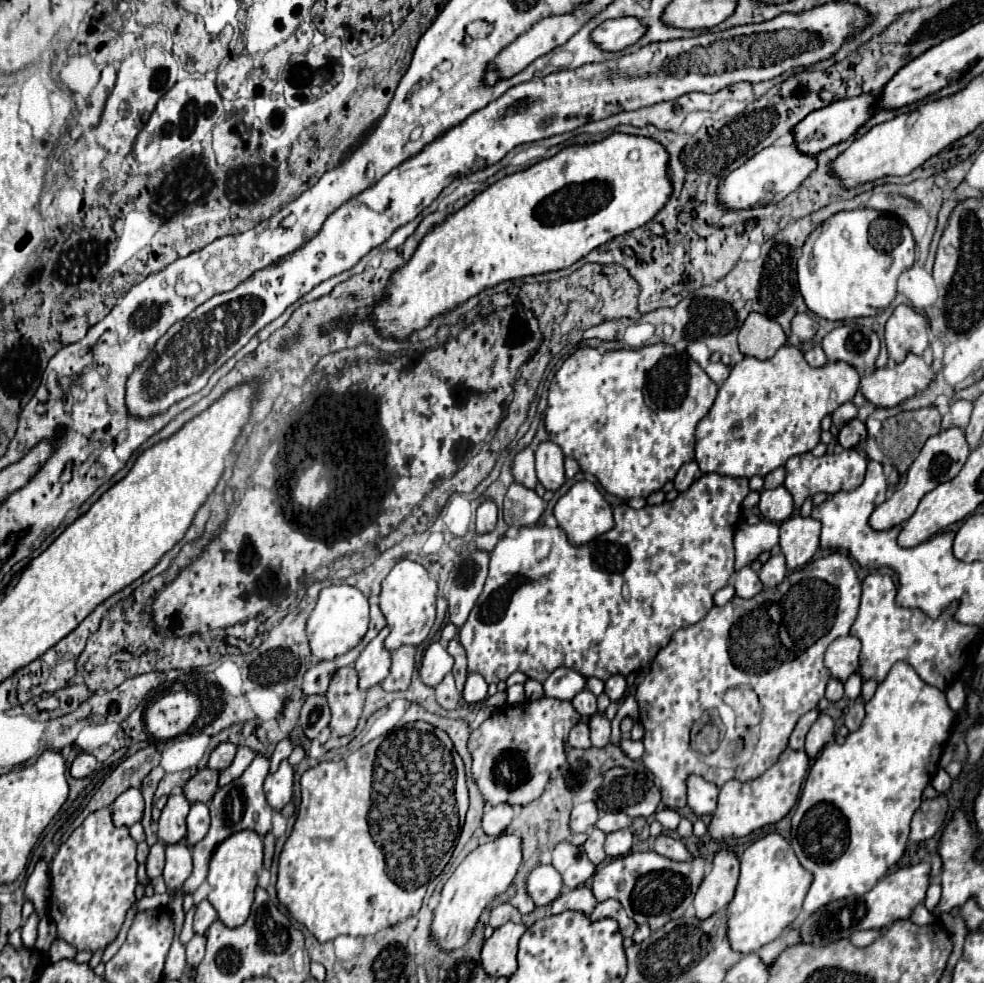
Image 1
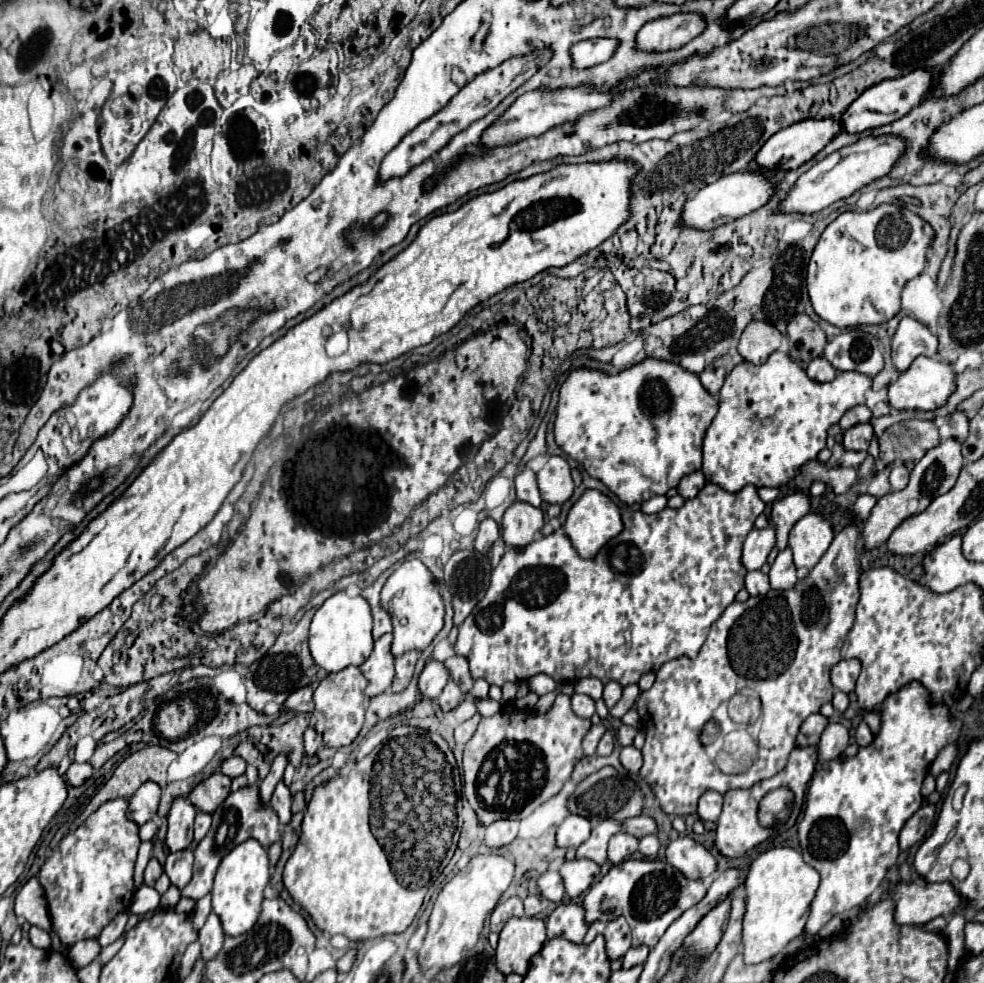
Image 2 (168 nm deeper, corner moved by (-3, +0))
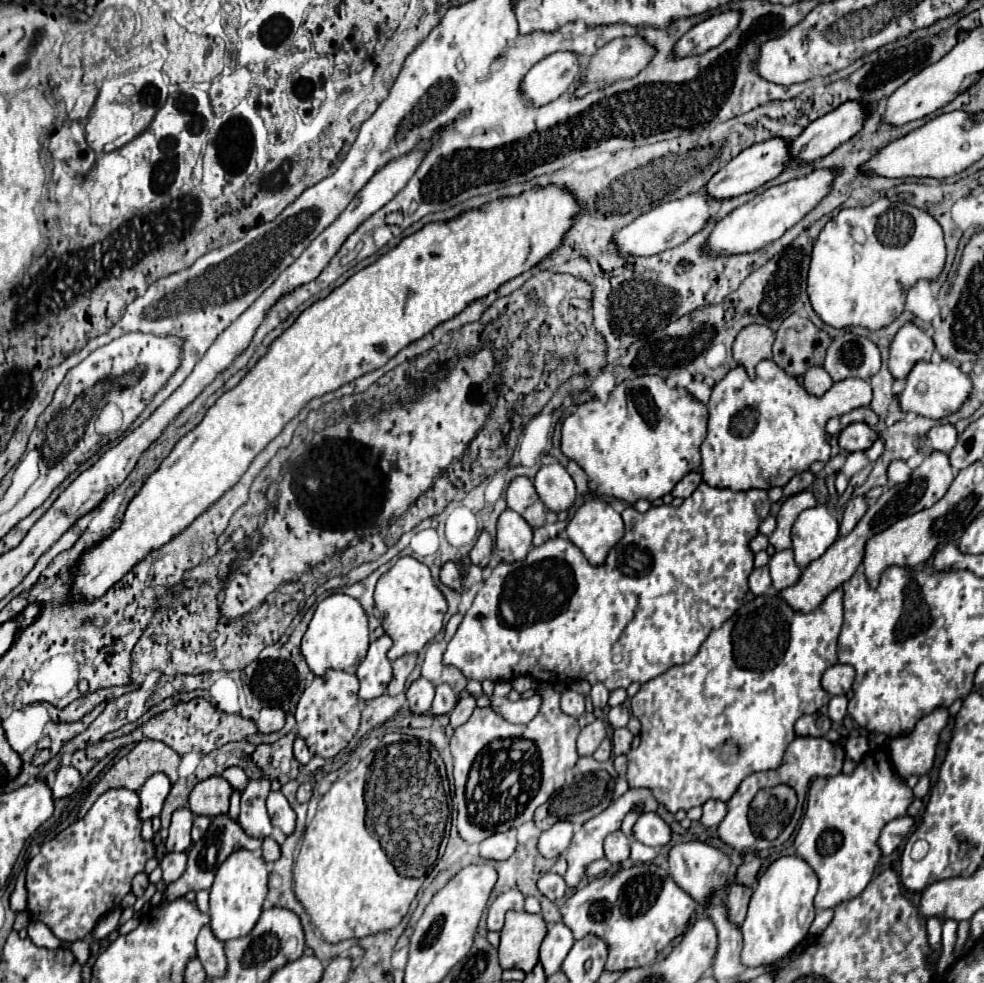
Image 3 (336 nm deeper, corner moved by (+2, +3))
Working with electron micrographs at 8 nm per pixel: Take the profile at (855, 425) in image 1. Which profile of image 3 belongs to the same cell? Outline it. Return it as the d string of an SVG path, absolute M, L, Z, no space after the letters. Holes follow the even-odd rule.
M849 424L839 434L839 446L845 452L863 452L877 440L877 432L867 424Z

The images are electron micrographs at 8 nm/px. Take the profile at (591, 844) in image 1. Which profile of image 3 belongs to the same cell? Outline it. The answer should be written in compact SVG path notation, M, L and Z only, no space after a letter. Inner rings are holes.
M629 788L629 790L627 790L621 798L617 798L605 812L601 812L601 814L597 814L595 818L587 820L587 822L581 826L581 830L575 832L575 836L573 836L573 840L571 840L571 846L567 848L567 864L569 864L567 874L565 874L567 886L575 888L575 886L583 880L583 870L585 870L585 866L587 866L589 862L593 862L593 860L603 858L603 840L605 840L605 836L607 836L609 832L619 830L623 816L625 816L629 810L633 810L635 806L643 806L643 810L653 812L653 810L657 810L659 804L655 802L653 794L651 794L647 788Z

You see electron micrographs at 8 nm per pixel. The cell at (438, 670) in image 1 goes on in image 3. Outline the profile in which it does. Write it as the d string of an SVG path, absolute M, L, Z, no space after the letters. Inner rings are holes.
M417 678L415 682L411 682L409 690L407 690L407 700L409 700L409 708L413 714L425 714L431 708L435 696L435 684L427 678Z

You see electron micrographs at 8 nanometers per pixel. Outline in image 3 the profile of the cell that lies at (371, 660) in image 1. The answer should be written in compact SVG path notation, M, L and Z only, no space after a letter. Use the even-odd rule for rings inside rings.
M387 634L379 636L375 642L371 642L365 660L359 664L357 678L361 682L359 690L361 700L373 700L387 692L387 686L393 678L391 662L387 658L387 650L391 648L391 644L393 642Z

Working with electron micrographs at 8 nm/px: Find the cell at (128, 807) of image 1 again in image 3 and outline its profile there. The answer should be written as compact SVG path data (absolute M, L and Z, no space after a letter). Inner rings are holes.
M153 774L139 790L139 800L141 800L141 808L139 808L139 818L141 820L149 820L153 816L159 816L163 802L169 794L171 782L165 774Z

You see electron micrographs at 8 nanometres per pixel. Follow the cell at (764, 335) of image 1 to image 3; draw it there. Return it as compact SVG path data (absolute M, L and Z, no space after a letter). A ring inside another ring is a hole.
M749 324L737 334L737 340L733 342L733 358L737 360L737 364L745 366L751 378L755 376L757 362L771 358L773 340L775 334L771 332L771 328L765 328L761 324Z

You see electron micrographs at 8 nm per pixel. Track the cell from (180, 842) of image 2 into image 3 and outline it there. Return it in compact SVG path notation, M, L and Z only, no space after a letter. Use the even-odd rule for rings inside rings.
M177 808L171 816L169 836L165 842L167 852L185 852L191 846L191 824L193 812L189 808Z

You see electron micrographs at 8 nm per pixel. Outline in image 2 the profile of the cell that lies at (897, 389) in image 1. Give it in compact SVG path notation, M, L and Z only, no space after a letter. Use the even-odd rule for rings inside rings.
M916 357L908 371L904 371L896 383L888 387L888 401L894 409L920 409L920 411L934 411L942 407L948 397L956 391L956 373L950 369L948 363L930 357Z

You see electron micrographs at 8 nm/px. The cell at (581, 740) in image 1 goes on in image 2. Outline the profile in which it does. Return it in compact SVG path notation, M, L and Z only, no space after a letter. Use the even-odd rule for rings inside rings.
M592 725L590 731L586 733L584 737L584 755L594 755L596 753L596 747L598 747L598 741L602 739L602 735L606 733L606 727L604 725Z

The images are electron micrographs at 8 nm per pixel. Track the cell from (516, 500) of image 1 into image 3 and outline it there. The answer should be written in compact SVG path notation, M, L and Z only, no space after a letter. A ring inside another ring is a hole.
M507 508L499 516L495 546L503 562L523 560L533 546L531 538L533 538L533 528L527 524L527 520L521 514Z

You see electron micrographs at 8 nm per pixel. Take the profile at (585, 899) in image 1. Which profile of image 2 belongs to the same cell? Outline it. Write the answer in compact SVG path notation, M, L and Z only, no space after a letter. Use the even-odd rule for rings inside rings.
M562 903L552 911L546 921L548 939L564 937L570 943L582 943L588 927L582 919L582 905L580 903Z

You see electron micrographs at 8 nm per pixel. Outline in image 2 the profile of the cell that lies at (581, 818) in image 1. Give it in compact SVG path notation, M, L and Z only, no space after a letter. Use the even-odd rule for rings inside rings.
M570 815L562 821L562 825L556 831L556 845L570 849L580 847L590 837L592 825L588 819L582 819L580 815Z

